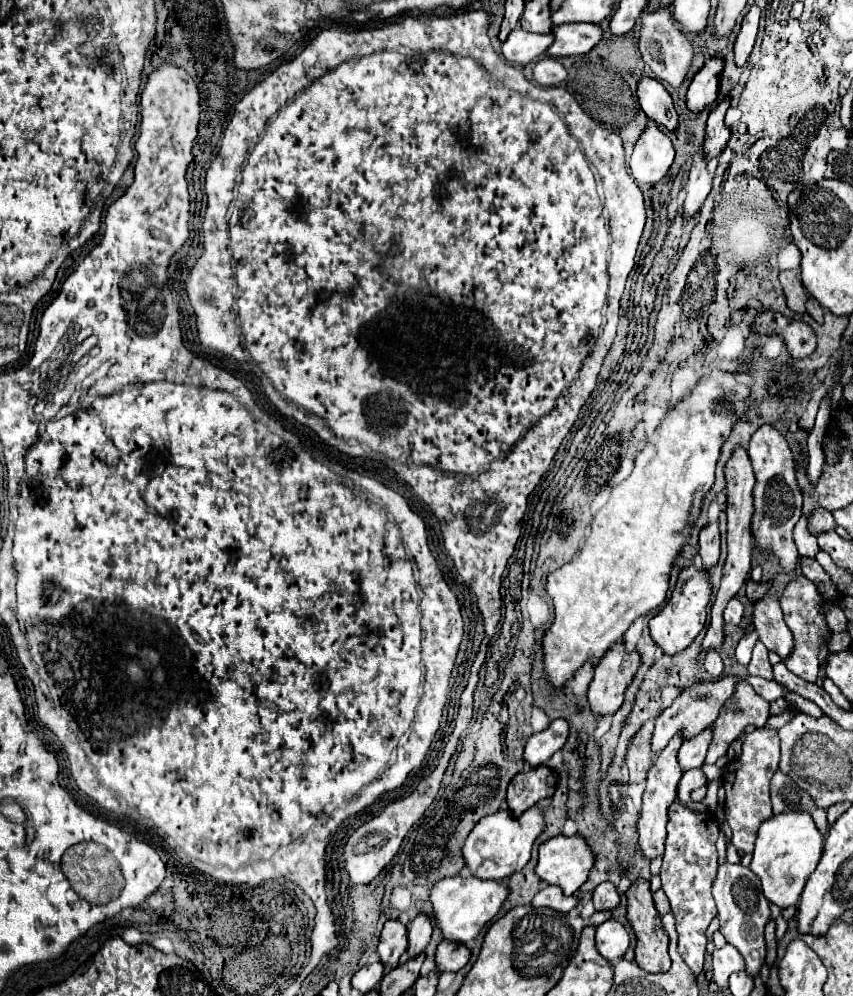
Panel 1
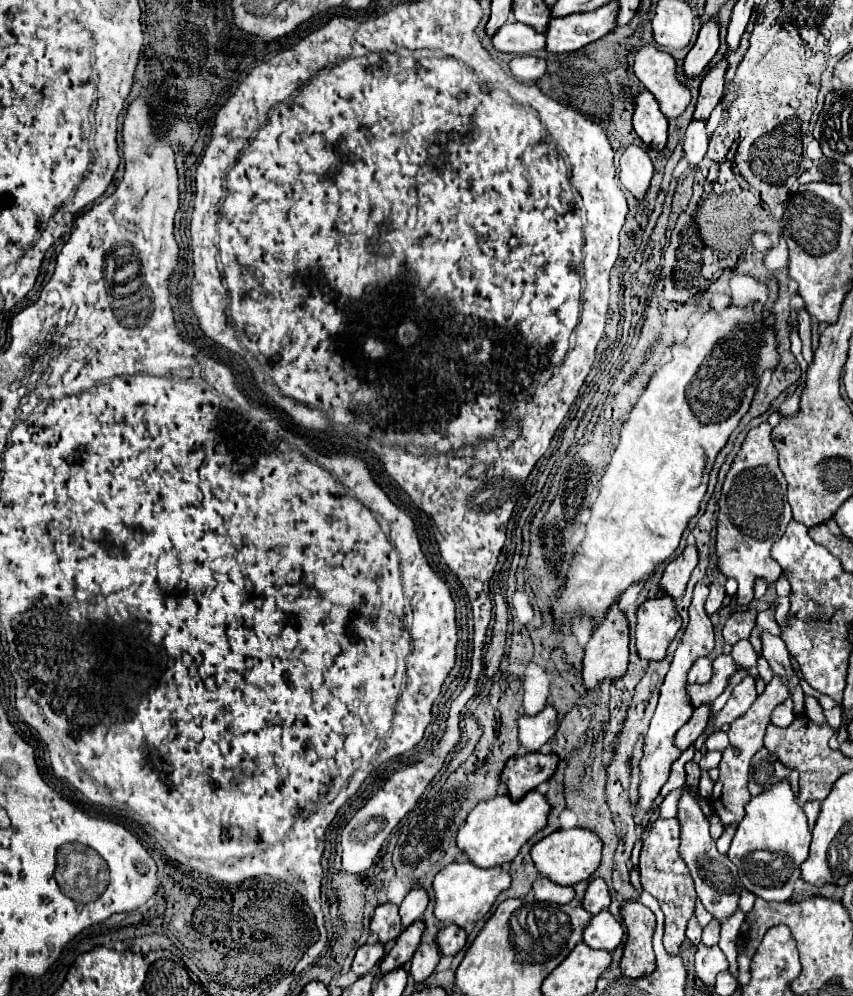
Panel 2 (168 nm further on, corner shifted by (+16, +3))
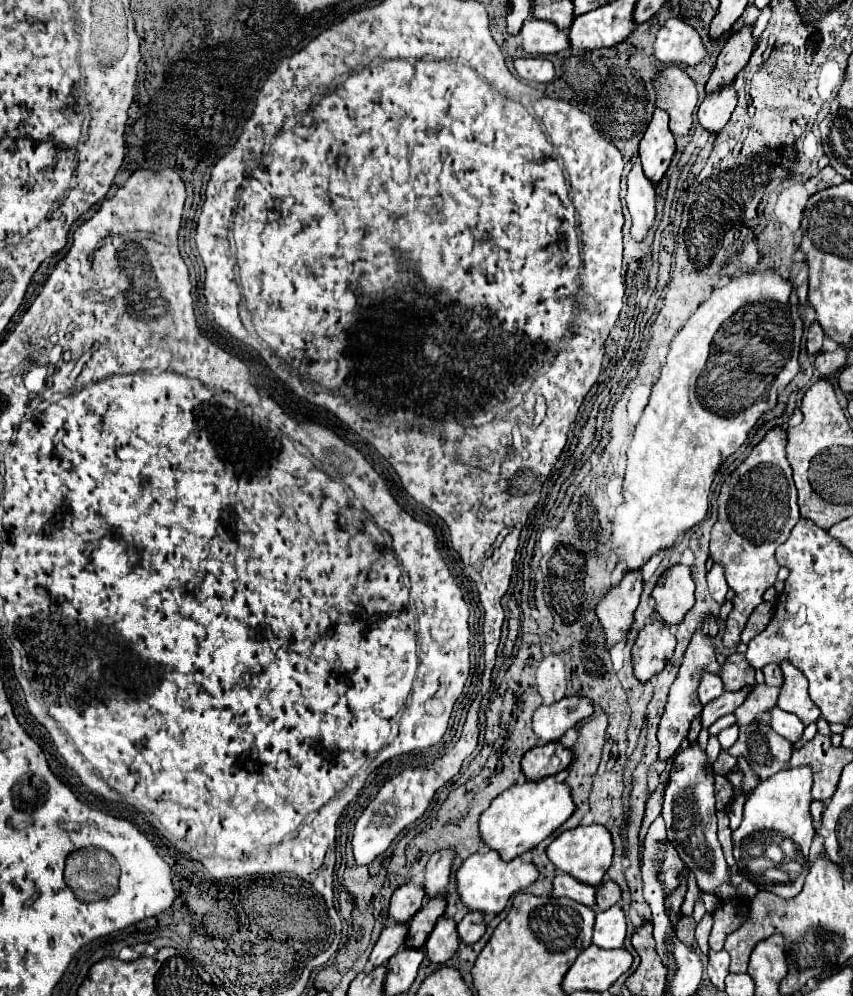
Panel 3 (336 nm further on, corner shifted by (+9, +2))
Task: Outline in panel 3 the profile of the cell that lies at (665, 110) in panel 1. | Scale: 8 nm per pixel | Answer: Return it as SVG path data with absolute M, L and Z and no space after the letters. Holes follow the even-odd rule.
M657 107L639 145L639 159L643 163L647 179L659 183L671 163L673 153L675 153L675 137L669 131L667 111Z

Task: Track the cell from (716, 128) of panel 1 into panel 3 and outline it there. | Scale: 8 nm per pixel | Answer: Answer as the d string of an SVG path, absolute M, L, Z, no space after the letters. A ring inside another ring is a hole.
M751 27L733 33L717 57L717 65L711 71L705 91L711 93L711 89L719 89L723 81L735 81L735 75L747 65L753 49L755 41L751 37Z

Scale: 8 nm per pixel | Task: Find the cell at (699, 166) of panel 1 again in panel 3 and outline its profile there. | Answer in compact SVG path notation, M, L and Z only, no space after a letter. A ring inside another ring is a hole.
M733 85L723 87L719 93L705 95L705 99L697 111L699 125L703 129L707 129L709 133L723 131L723 127L727 125L735 105L737 105L737 93L735 93Z

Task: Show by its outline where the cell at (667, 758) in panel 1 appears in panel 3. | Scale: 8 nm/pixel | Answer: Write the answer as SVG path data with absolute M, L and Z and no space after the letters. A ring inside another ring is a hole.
M699 627L695 631L695 635L691 637L691 643L683 655L683 663L679 667L679 675L673 681L669 695L667 695L667 705L665 705L665 713L661 717L659 723L659 731L657 731L657 739L659 739L659 761L667 763L677 749L681 747L681 743L687 739L689 727L693 723L693 719L700 716L703 706L698 699L698 685L701 679L701 673L711 671L711 673L719 673L719 663L715 659L715 647L713 647L713 639L703 631L703 627Z

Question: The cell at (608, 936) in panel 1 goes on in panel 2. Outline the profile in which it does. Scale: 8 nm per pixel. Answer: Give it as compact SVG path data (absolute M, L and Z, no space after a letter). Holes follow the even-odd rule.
M608 910L592 916L588 928L584 930L584 942L590 948L600 948L608 952L618 948L618 944L622 942L622 936L624 936L624 930L620 922Z

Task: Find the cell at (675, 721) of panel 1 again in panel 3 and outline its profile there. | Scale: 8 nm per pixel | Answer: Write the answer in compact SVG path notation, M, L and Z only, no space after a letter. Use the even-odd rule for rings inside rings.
M733 653L721 667L721 679L725 691L739 691L747 685L755 685L755 669L745 661L743 653Z

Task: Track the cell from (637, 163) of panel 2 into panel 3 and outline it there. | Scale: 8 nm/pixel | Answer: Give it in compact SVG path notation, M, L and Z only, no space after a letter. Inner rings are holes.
M639 163L633 165L633 169L627 175L627 207L633 217L631 235L641 241L647 233L647 229L655 221L655 185L647 181L643 167Z

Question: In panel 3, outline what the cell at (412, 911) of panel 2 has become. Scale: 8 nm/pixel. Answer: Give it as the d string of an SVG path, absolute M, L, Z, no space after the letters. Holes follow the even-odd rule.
M437 851L431 855L431 859L425 867L425 879L423 879L425 901L437 897L447 887L453 857L455 857L453 851Z

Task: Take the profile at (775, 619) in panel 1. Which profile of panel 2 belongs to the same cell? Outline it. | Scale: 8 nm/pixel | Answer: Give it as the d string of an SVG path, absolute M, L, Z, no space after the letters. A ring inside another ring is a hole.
M766 632L762 634L762 656L768 660L774 674L780 676L780 680L788 684L788 692L794 702L794 714L796 716L804 714L804 692L800 688L800 678L796 676L790 664L788 650L784 648L784 642L780 640L780 636L772 636Z

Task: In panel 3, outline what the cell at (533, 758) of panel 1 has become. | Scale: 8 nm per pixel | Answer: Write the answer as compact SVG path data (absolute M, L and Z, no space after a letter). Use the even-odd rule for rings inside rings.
M563 697L553 705L541 705L533 715L533 731L539 743L559 741L563 733L593 713L587 697Z

